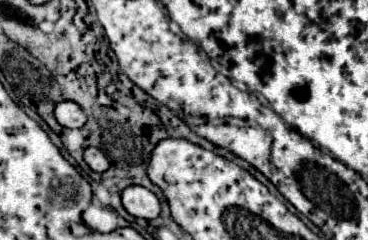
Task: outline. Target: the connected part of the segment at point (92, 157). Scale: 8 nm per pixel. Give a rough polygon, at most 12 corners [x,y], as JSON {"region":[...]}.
{"region":[[86,148],[84,160],[94,172],[110,166],[98,148]]}

